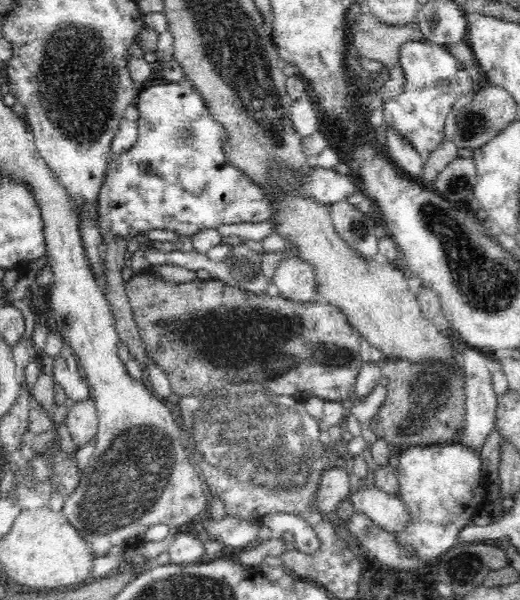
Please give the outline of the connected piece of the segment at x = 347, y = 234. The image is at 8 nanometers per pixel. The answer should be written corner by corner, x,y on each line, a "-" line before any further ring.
346,201
331,204
328,208
332,223
342,241
349,245
359,257
366,260
375,259
379,254
375,220
369,214
359,212

